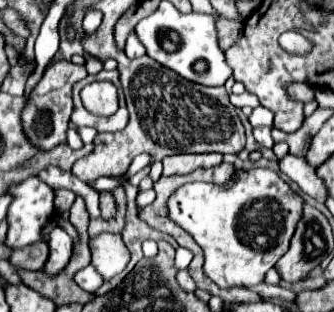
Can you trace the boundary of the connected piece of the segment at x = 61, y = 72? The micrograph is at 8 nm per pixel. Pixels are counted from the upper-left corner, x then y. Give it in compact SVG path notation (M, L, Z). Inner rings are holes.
M57 59L51 61L43 69L43 75L39 83L31 89L31 93L25 97L25 107L21 111L21 125L27 141L39 149L39 151L49 151L57 145L67 143L67 129L69 129L69 117L73 113L73 101L71 101L71 89L77 81L81 81L87 75L83 65L75 65L73 61Z

